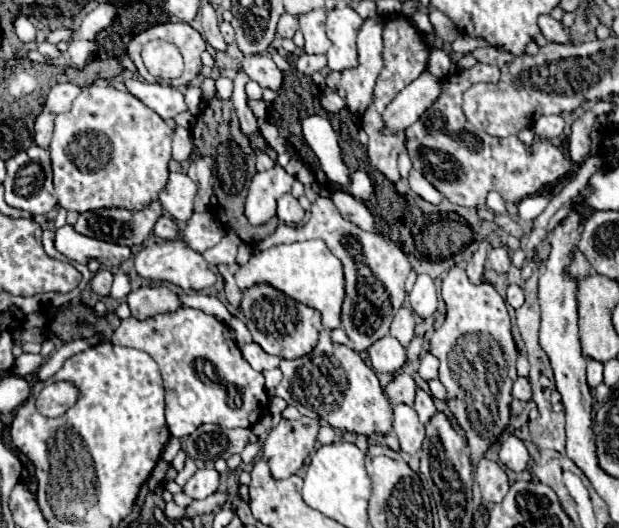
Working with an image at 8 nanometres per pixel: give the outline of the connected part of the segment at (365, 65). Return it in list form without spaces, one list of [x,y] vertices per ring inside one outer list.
[[[369,18],[361,26],[361,32],[357,36],[357,50],[359,50],[359,64],[355,68],[349,68],[343,72],[341,86],[347,92],[347,108],[351,114],[363,116],[367,108],[373,102],[373,86],[377,82],[377,74],[381,74],[381,20]]]

